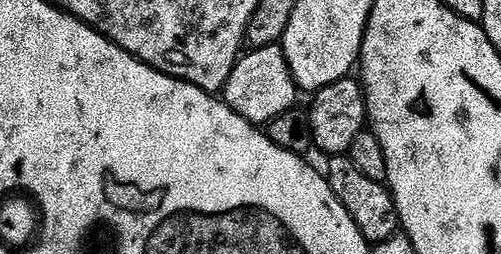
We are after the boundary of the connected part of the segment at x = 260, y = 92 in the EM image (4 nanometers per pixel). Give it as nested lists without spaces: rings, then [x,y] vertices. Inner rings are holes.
[[[277,44],[244,52],[236,61],[221,97],[234,113],[256,127],[263,127],[267,122],[277,119],[277,115],[296,108],[295,93],[297,84],[291,73],[291,64],[283,53],[282,44]]]

